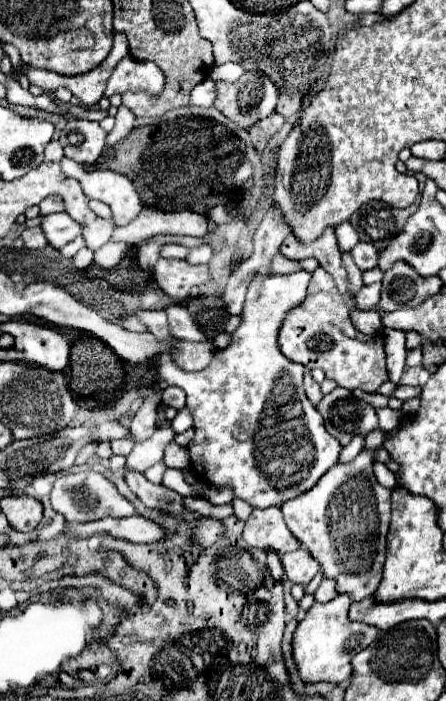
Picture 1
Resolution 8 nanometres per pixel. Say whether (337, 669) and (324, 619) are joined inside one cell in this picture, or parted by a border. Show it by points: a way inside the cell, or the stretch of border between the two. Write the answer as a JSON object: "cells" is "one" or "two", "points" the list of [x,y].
{"cells":"one","points":[[322,644]]}

